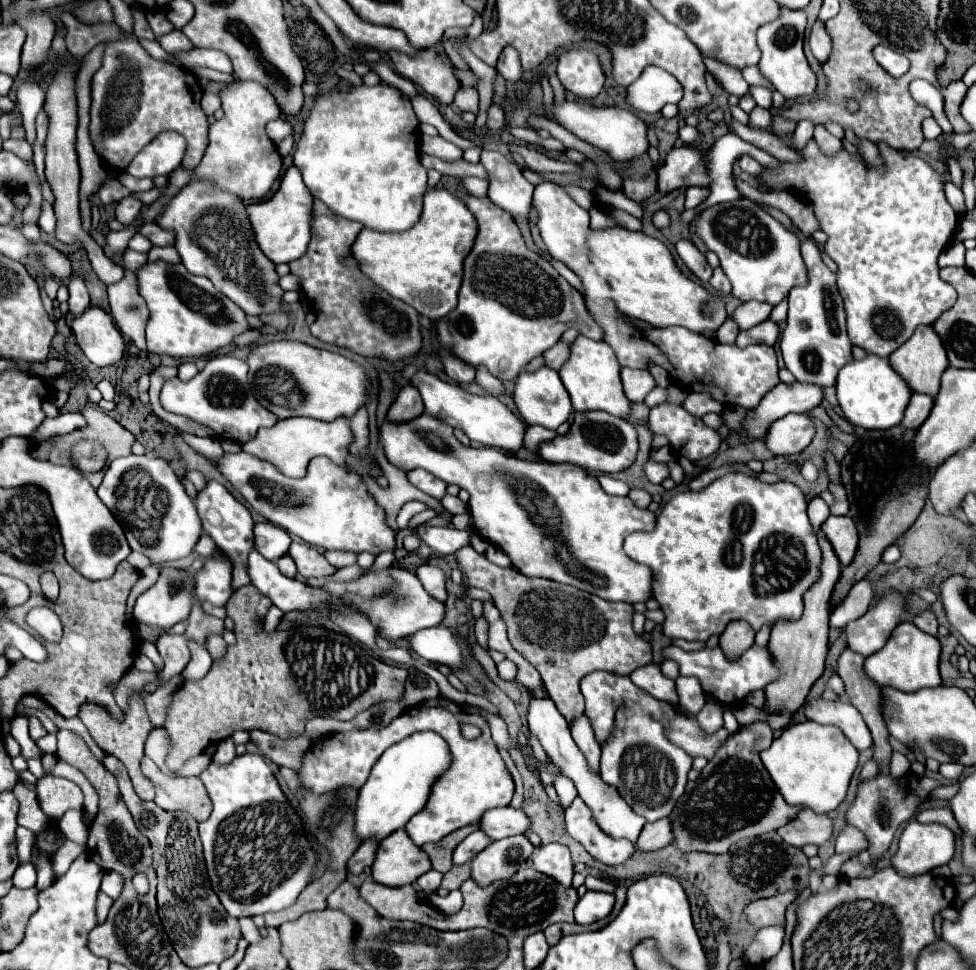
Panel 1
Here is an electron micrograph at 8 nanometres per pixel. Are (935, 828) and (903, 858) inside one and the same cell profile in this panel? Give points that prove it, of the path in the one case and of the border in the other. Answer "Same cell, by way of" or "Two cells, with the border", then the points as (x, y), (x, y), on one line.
Same cell, by way of (913, 834)

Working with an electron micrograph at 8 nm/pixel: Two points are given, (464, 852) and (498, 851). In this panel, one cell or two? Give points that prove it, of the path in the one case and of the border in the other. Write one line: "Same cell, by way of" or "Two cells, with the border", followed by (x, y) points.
Two cells, with the border (471, 862), (472, 859), (474, 859), (474, 857), (478, 855), (478, 853), (481, 853), (492, 842)

